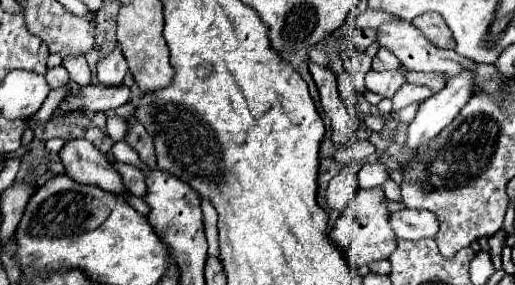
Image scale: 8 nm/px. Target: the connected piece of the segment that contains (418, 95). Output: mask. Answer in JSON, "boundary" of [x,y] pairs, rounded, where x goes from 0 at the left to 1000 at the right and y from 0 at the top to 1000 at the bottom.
{"boundary":[[[786,295],[767,337],[763,337],[763,393],[786,379],[798,358],[821,358],[837,337],[837,309],[833,302],[817,302],[817,295]]]}

